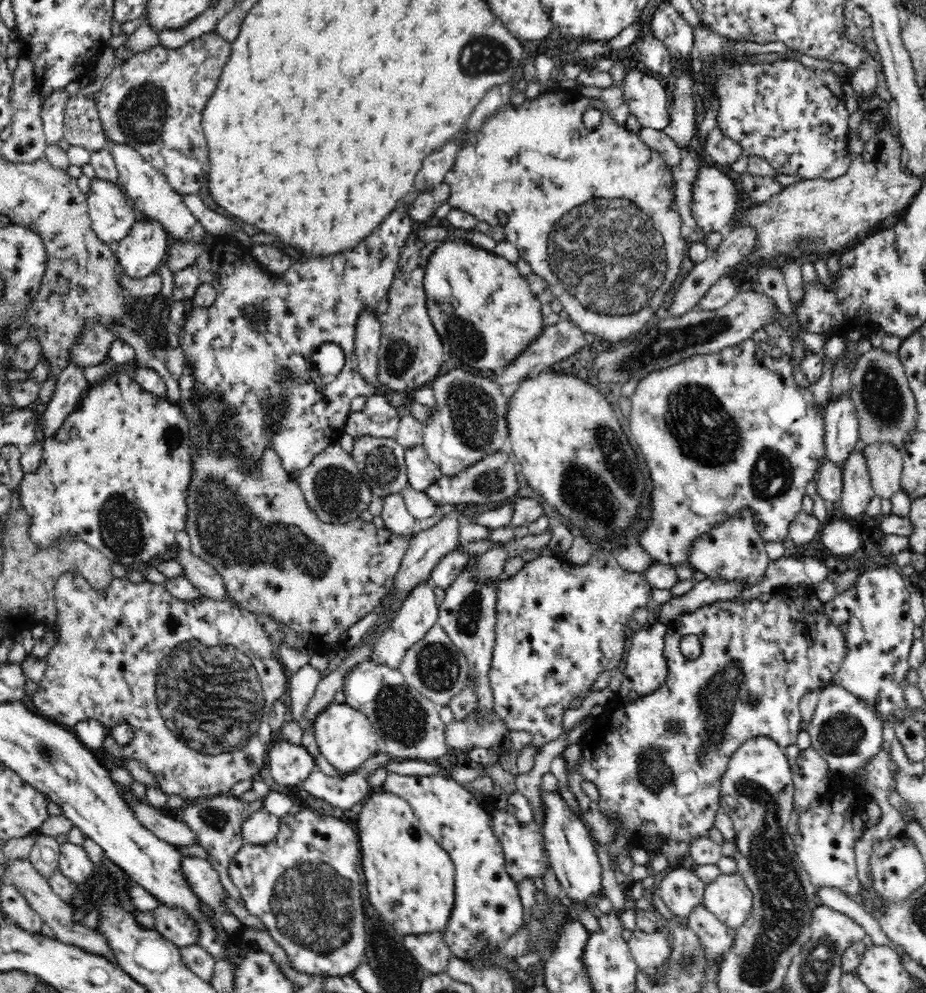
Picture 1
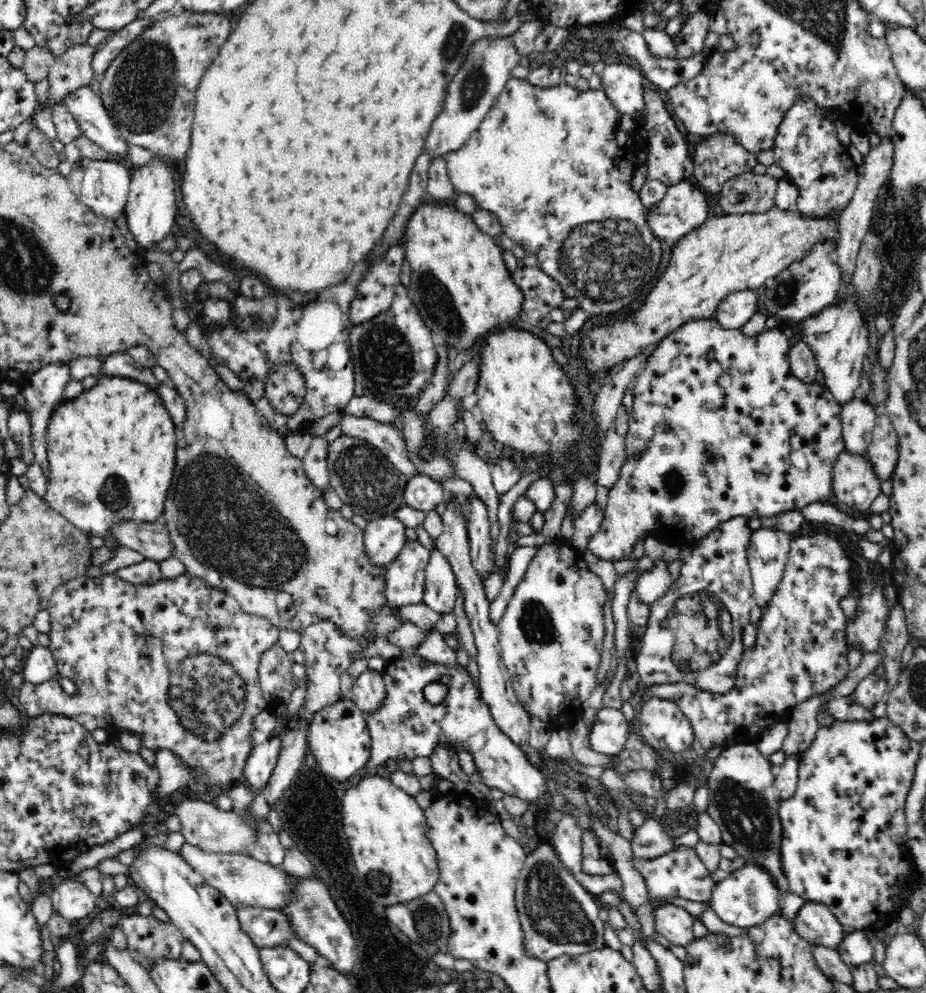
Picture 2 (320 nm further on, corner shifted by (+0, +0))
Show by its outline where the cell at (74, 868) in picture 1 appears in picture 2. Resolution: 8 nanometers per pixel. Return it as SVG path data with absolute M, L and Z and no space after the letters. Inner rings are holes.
M71 876L49 892L52 905L68 921L77 922L88 916L96 907L96 896L80 882L78 876Z

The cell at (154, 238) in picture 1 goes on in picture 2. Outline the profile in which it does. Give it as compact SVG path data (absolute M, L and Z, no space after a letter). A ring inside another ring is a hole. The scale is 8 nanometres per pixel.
M152 158L146 166L132 169L130 194L124 210L128 232L138 244L139 251L147 252L171 234L176 222L176 182L164 161Z

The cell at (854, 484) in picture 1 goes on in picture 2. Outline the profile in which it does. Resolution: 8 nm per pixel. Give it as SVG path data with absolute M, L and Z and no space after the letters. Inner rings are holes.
M860 395L853 402L842 406L842 436L846 452L867 456L877 415L878 412L862 400Z

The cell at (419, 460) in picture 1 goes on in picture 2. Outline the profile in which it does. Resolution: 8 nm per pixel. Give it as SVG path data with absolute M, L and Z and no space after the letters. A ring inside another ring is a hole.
M341 413L339 424L343 434L363 438L378 447L390 462L408 477L418 475L416 465L412 463L410 449L406 445L404 433L391 424L380 424L369 418L356 418Z

